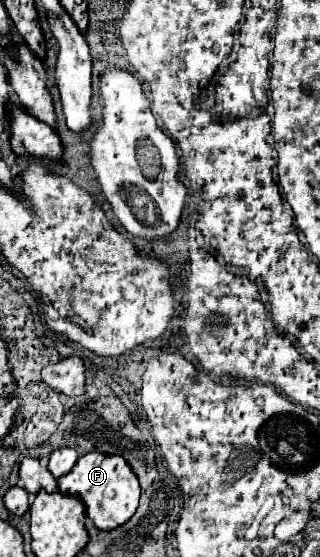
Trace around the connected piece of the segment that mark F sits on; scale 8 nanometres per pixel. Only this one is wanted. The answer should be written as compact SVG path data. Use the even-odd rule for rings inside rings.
M60 447L60 449L52 451L48 469L58 479L58 489L60 491L80 497L80 501L86 507L86 517L102 531L110 531L110 529L116 529L116 527L124 525L134 515L134 511L138 507L138 499L140 499L138 477L132 471L132 467L120 455L86 453L84 457L78 459L78 453L74 449ZM62 475L66 475L66 477L62 477Z

